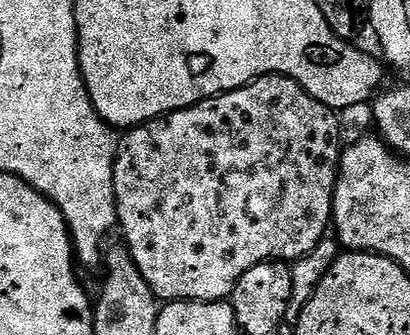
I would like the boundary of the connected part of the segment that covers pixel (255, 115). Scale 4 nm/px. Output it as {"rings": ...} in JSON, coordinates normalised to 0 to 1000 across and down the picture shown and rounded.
{"rings":[[[649,224],[646,233],[627,236],[617,248],[600,254],[600,260],[559,272],[551,284],[532,284],[524,296],[500,296],[490,307],[466,313],[456,325],[422,331],[415,343],[390,343],[385,355],[361,355],[359,364],[341,367],[337,379],[312,382],[312,388],[298,400],[305,403],[298,415],[293,406],[290,424],[285,427],[285,478],[276,496],[276,573],[280,576],[280,600],[285,603],[290,690],[305,699],[305,713],[300,713],[302,734],[315,740],[315,752],[329,779],[329,791],[339,803],[339,815],[349,815],[359,851],[373,866],[385,896],[478,899],[485,904],[524,904],[556,896],[568,878],[583,827],[593,827],[593,815],[602,815],[602,803],[622,803],[622,791],[659,779],[729,776],[749,755],[759,755],[759,743],[768,743],[768,731],[778,731],[783,713],[795,710],[800,690],[793,687],[805,687],[812,660],[812,567],[822,549],[822,504],[832,496],[832,454],[837,448],[837,424],[832,427],[832,367],[822,355],[829,355],[824,334],[812,331],[798,313],[788,313],[778,301],[768,301],[768,290],[751,284],[720,239],[705,236],[698,224]]]}

